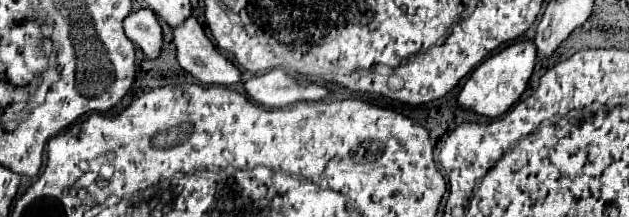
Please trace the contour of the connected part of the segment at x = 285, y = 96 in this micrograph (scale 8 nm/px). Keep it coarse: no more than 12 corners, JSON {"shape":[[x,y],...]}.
{"shape":[[282,69],[250,77],[246,95],[264,107],[320,101],[330,91]]}

